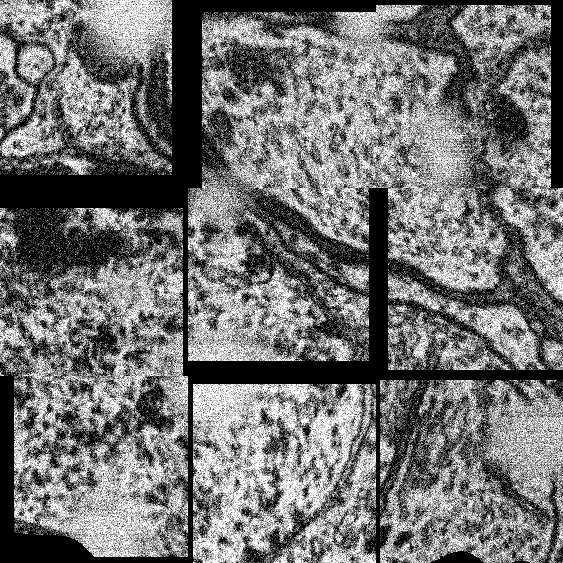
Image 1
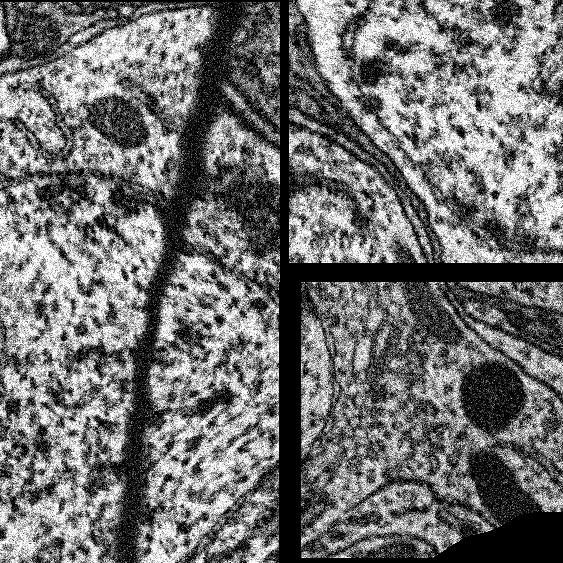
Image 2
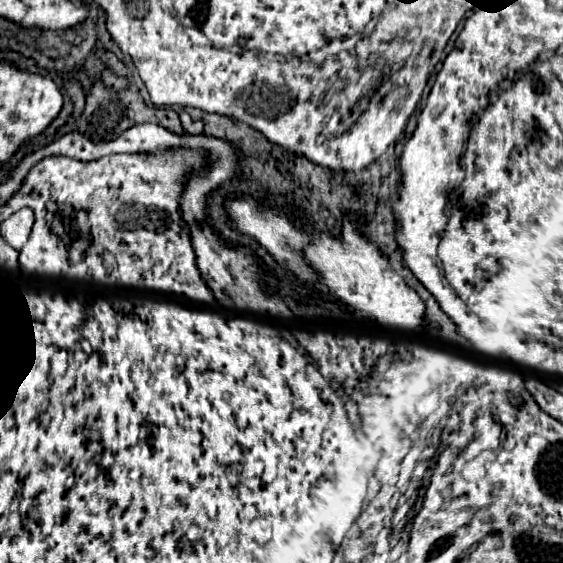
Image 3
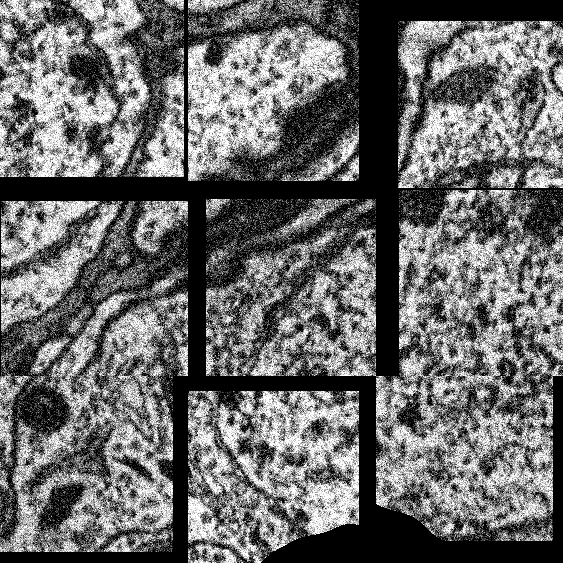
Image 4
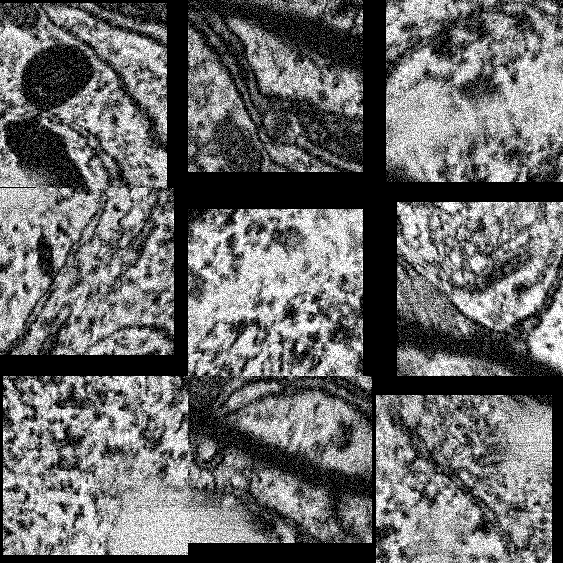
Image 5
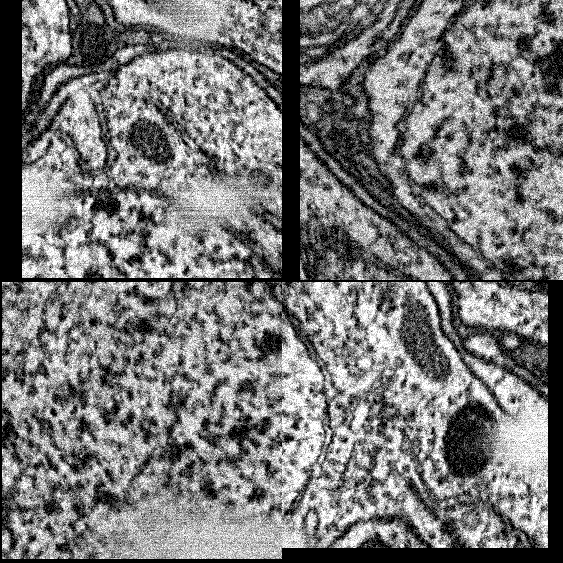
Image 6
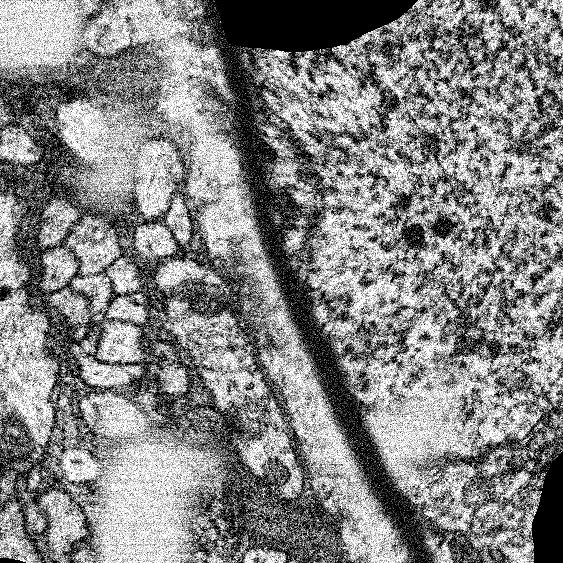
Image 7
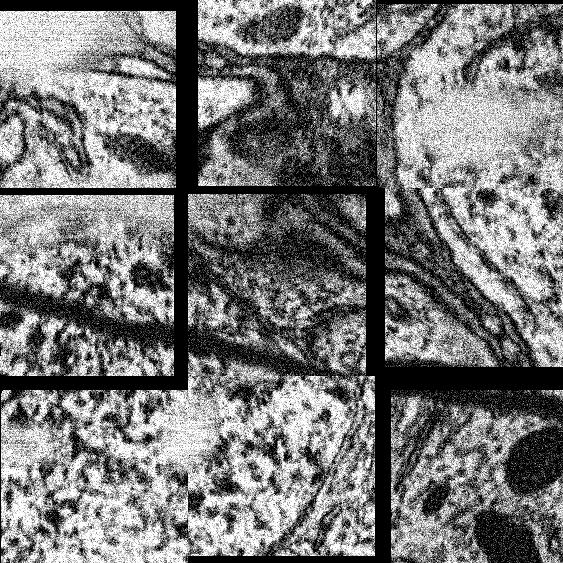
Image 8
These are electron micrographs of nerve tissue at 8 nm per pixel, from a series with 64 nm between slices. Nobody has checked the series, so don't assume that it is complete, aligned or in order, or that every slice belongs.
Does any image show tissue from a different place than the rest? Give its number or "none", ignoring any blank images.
7

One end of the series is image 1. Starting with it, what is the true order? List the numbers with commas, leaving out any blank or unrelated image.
1, 4, 3, 8, 5, 2, 6

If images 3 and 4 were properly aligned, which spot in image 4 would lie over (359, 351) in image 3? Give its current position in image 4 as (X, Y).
(263, 256)

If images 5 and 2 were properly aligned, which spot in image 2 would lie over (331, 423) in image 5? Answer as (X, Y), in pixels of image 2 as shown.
(179, 27)

